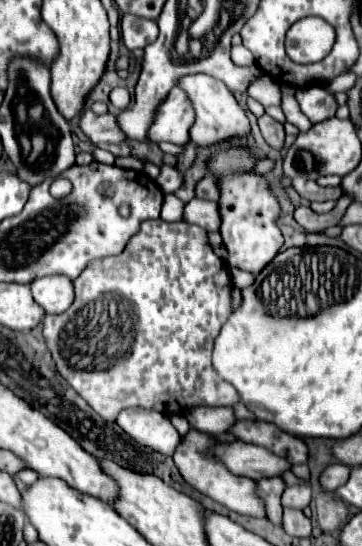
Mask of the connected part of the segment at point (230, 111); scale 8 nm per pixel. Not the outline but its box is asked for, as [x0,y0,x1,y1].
[178,74,250,146]

